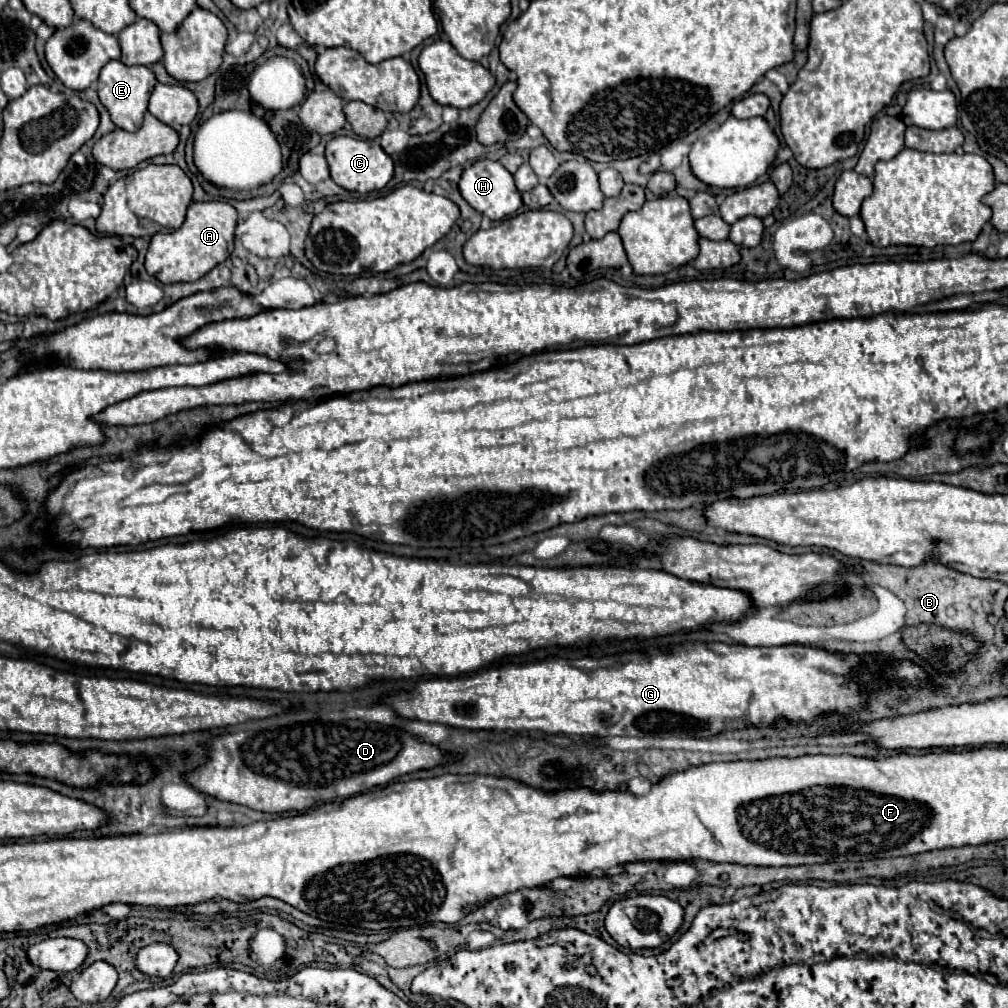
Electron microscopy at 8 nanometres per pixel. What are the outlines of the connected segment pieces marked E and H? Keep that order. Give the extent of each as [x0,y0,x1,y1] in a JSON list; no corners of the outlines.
[[98,61,156,131],[458,159,522,221]]

